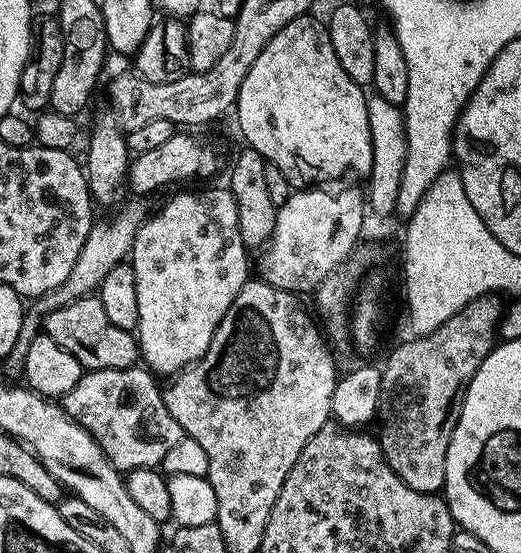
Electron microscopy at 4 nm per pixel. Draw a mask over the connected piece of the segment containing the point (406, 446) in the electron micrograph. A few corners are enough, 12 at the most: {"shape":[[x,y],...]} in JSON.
{"shape":[[473,299],[382,363],[379,446],[439,494],[504,303]]}

